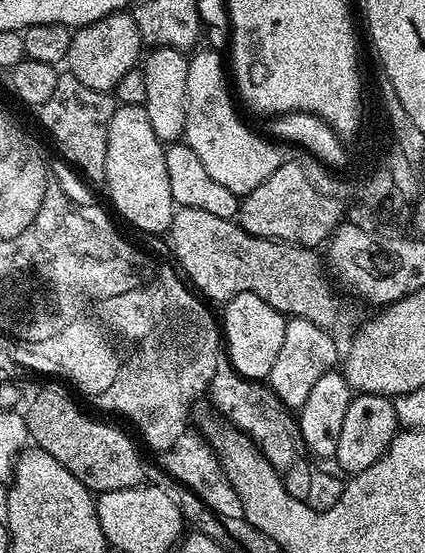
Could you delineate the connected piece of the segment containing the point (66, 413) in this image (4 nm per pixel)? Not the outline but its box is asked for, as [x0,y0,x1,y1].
[24,390,147,493]

